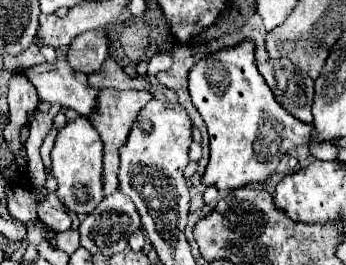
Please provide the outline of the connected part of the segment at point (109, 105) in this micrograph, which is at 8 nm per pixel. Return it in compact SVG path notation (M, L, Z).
M106 88L100 92L98 102L96 102L96 112L92 112L92 116L88 116L88 122L98 128L98 134L104 142L104 194L112 194L118 190L118 148L124 144L132 122L136 120L138 112L144 108L144 104L148 104L152 100L152 92L150 90L116 90L116 88Z

